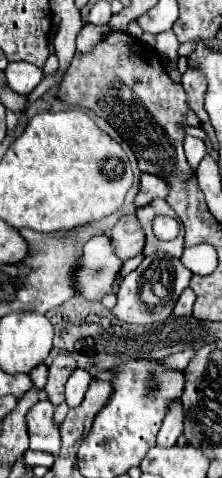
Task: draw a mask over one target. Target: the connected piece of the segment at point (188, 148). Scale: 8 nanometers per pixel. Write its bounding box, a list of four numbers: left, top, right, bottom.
[183,135,206,172]

